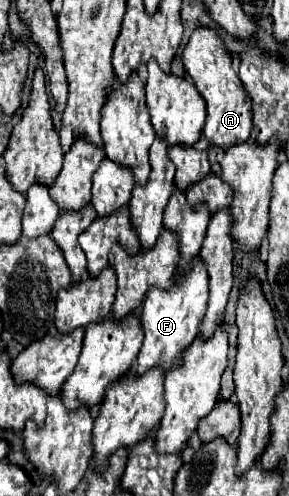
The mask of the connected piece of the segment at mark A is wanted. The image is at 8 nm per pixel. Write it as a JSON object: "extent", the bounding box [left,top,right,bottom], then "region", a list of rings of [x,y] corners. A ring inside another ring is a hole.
{"extent":[182,26,252,148],"region":[[[198,26],[184,48],[182,62],[196,90],[206,100],[208,118],[204,124],[204,136],[210,140],[210,144],[226,148],[236,142],[248,140],[252,134],[252,104],[250,104],[250,98],[246,96],[242,80],[238,78],[232,66],[232,56],[226,50],[222,36],[212,28]]]}

